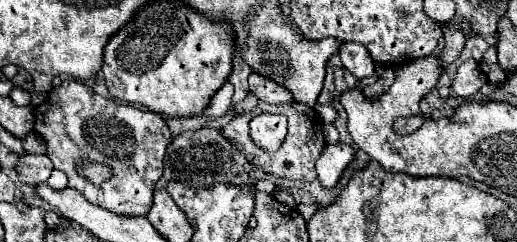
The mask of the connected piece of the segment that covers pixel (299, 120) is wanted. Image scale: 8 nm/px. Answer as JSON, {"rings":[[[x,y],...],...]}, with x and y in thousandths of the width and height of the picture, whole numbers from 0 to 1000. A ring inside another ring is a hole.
{"rings":[[[499,426],[484,467],[472,467],[472,475],[460,475],[453,483],[429,541],[456,607],[464,607],[472,624],[472,640],[495,682],[503,690],[507,707],[515,715],[526,715],[526,723],[538,723],[538,731],[553,731],[553,740],[573,740],[573,748],[607,748],[611,740],[611,707],[607,707],[607,674],[615,657],[615,640],[623,632],[627,616],[627,533],[623,533],[623,492],[619,475],[596,442],[596,434],[584,434],[584,426],[553,426],[553,434],[518,434],[518,426]],[[503,467],[545,467],[557,483],[557,550],[545,583],[545,607],[534,624],[534,632],[518,632],[511,616],[503,616],[499,599],[487,591],[484,574],[484,550],[480,550],[480,508],[503,475]]]}

